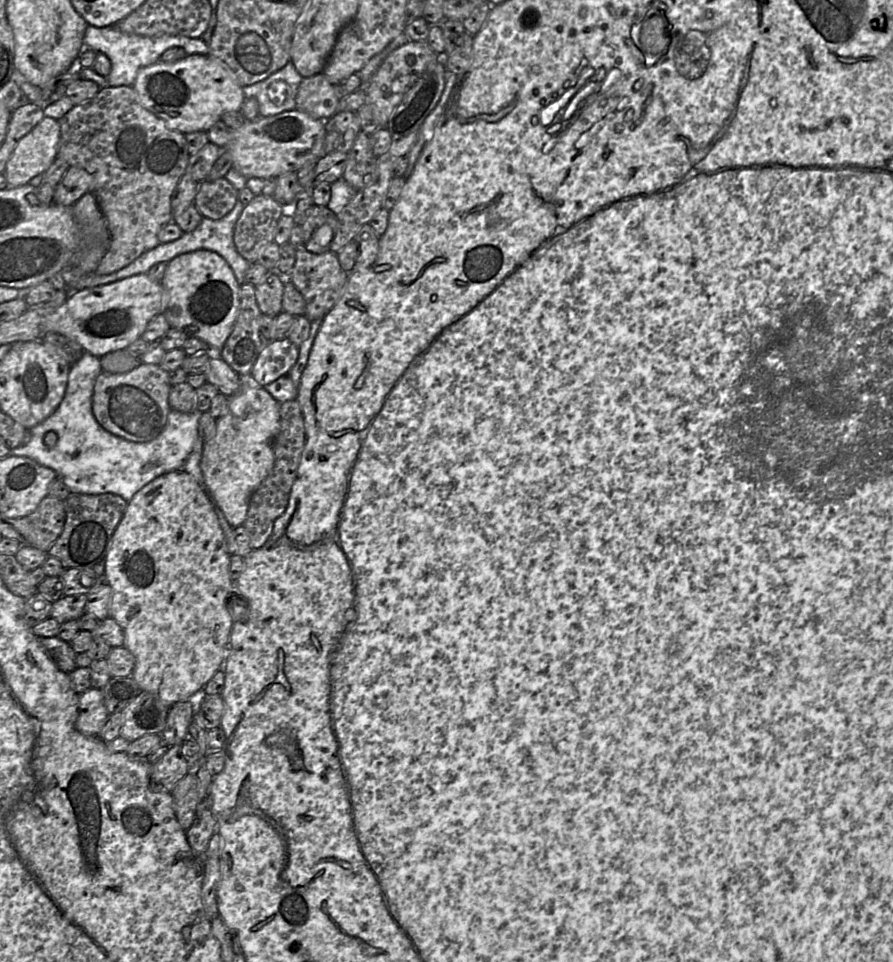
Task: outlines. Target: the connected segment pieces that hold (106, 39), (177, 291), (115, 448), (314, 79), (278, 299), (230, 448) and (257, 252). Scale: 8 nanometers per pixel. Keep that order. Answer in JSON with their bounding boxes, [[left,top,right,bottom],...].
[[84,25,209,87],[161,249,240,355],[10,350,200,502],[296,72,339,121],[253,270,287,317],[204,374,280,527],[233,196,282,263]]

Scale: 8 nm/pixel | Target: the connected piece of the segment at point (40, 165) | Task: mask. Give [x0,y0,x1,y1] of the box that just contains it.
[3,117,59,187]

